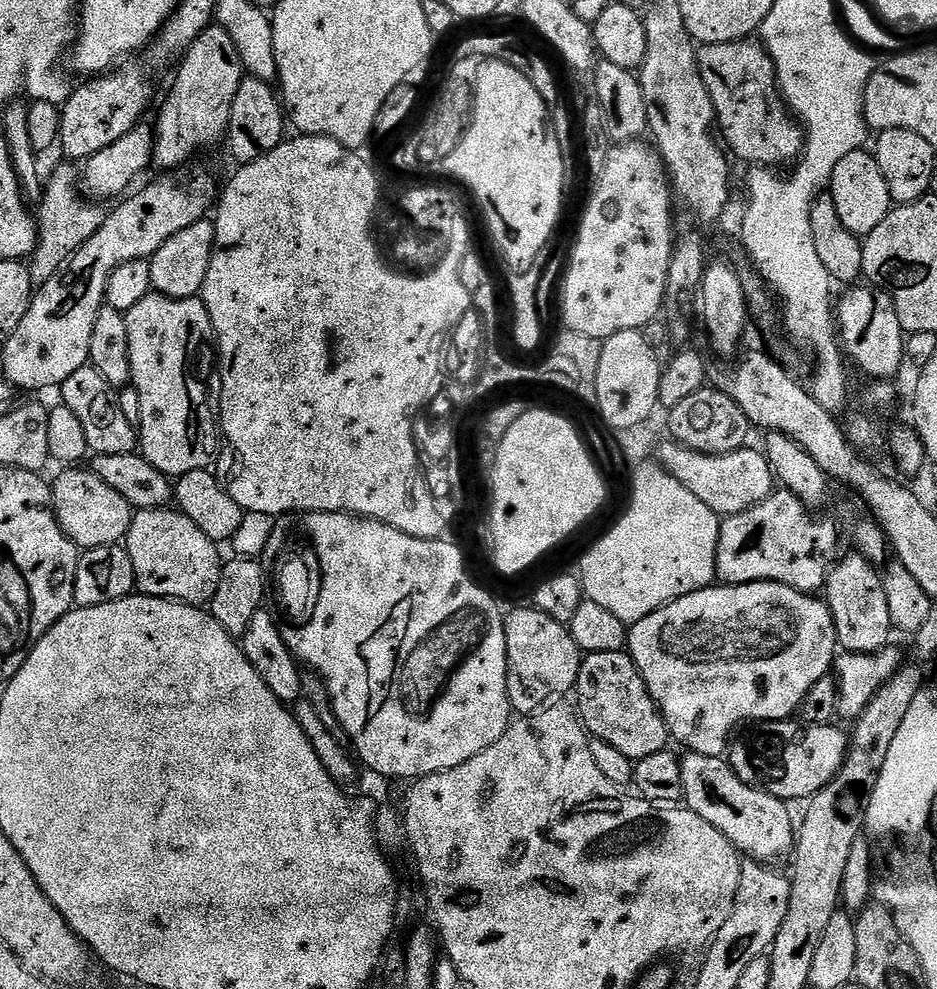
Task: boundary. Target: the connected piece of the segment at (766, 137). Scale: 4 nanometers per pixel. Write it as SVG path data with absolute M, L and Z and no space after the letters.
M746 39L725 44L703 45L698 52L700 73L706 82L706 90L710 94L712 104L716 107L716 119L723 143L730 149L731 155L749 160L747 163L752 166L784 166L780 164L788 163L791 165L804 150L804 130L778 91L776 67L770 54L763 43L752 43L751 39Z

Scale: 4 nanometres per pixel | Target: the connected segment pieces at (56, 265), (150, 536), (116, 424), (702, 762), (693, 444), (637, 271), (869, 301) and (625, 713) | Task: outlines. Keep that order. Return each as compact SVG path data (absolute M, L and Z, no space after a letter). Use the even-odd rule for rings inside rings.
M68 168L58 169L49 180L47 177L38 207L40 207L40 214L38 212L39 245L30 257L32 283L36 286L44 284L57 275L76 255L78 249L86 242L90 242L94 234L98 234L106 215L105 209L100 209L103 207L99 203L81 195L78 191L77 173L75 176Z
M168 506L139 509L128 528L126 547L130 562L134 562L136 588L143 595L197 606L207 605L214 598L222 567L220 552L216 549L219 547L180 511Z
M85 366L74 370L70 378L61 384L58 389L59 395L62 394L62 403L74 414L78 414L82 421L82 427L86 429L86 442L89 449L95 455L102 454L126 454L133 451L138 444L138 432L134 425L128 421L126 414L122 414L122 406L117 389L111 388L91 366Z
M685 751L680 756L683 803L688 811L710 822L731 842L741 857L757 860L760 864L775 865L775 860L791 857L798 839L797 829L788 813L789 805L774 798L774 794L750 786L738 778L724 756L711 756Z
M705 386L698 394L690 394L678 402L668 413L668 432L677 444L685 444L690 450L707 456L724 456L745 447L749 443L748 432L753 431L752 423L742 414L742 406L734 398L721 392L719 387Z
M629 142L610 148L605 169L595 181L596 189L584 208L580 233L576 236L576 245L568 260L568 273L560 288L563 327L569 332L577 332L601 342L619 332L643 330L649 322L661 315L664 296L668 293L668 271L674 247L674 193L670 187L668 169L659 151L651 143L644 143Z
M859 285L847 289L836 304L836 323L845 355L872 380L892 380L905 365L906 333L894 310L893 300L879 289Z
M627 651L587 653L580 661L575 696L575 707L589 737L614 746L633 762L650 758L650 754L658 754L669 747L670 733L664 716Z

